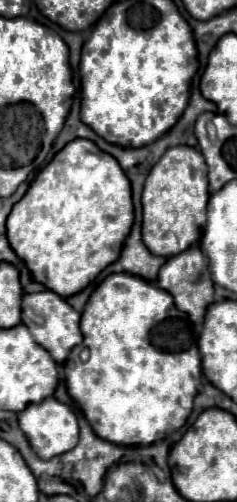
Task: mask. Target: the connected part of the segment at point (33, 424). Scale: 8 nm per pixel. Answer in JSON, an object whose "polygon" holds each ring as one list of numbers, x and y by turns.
{"polygon":[[56,398,42,400,40,404,28,404,28,408,24,408,24,412,18,414,18,424,20,424,22,432,26,434,32,450,42,460,50,460,50,458,54,458,58,454,64,454,64,452,72,450,78,444,76,416,66,404,60,404]]}

